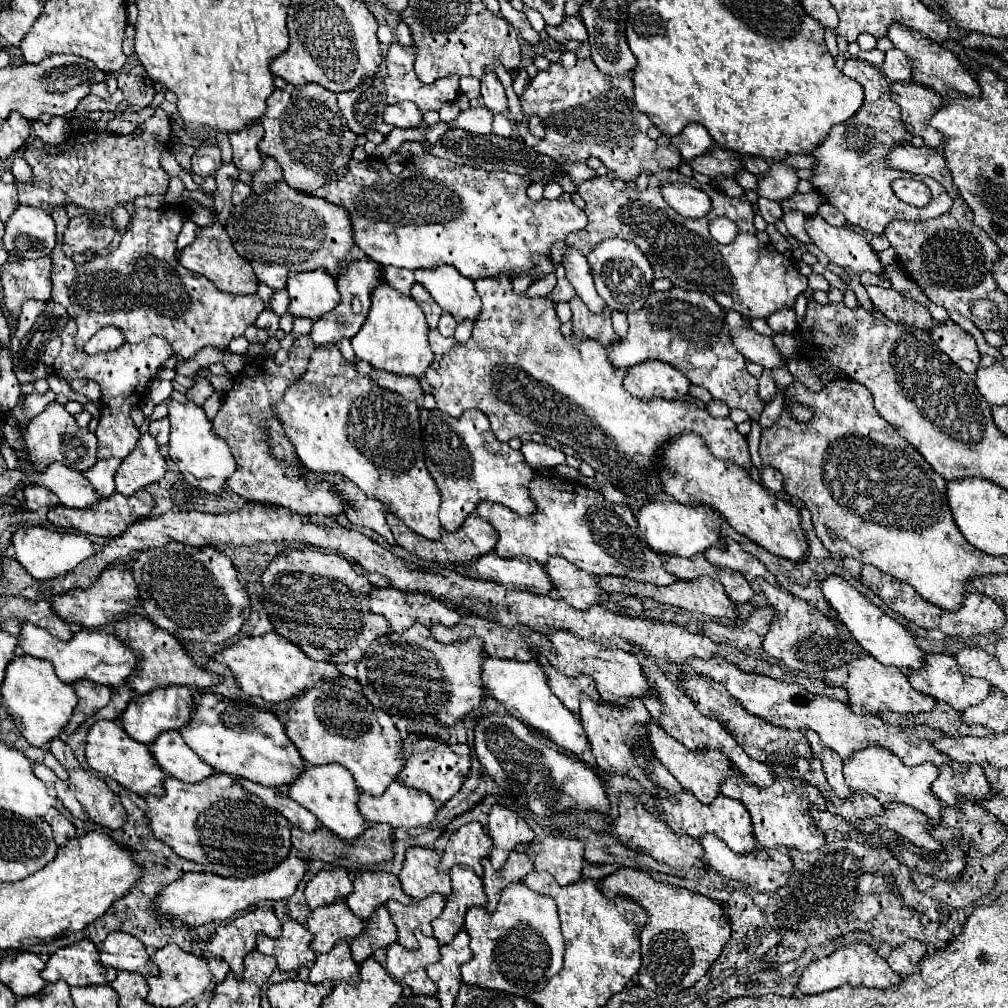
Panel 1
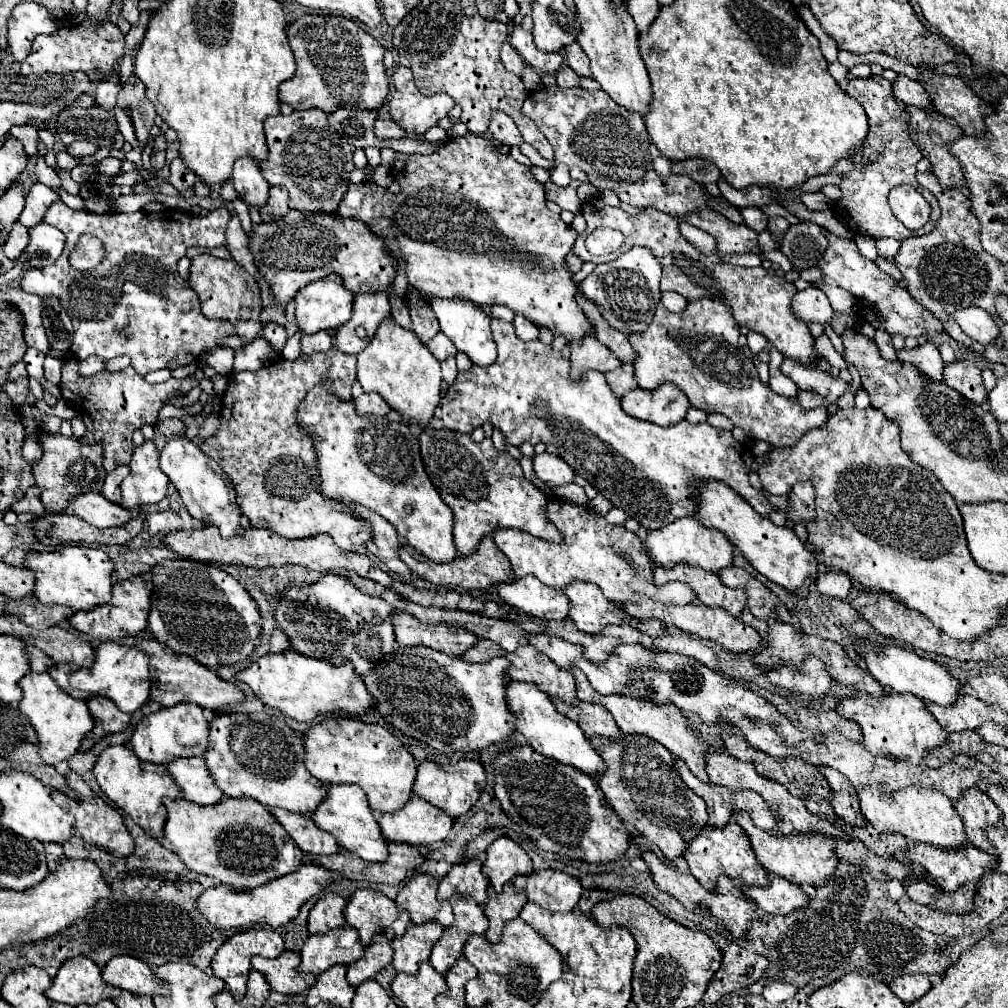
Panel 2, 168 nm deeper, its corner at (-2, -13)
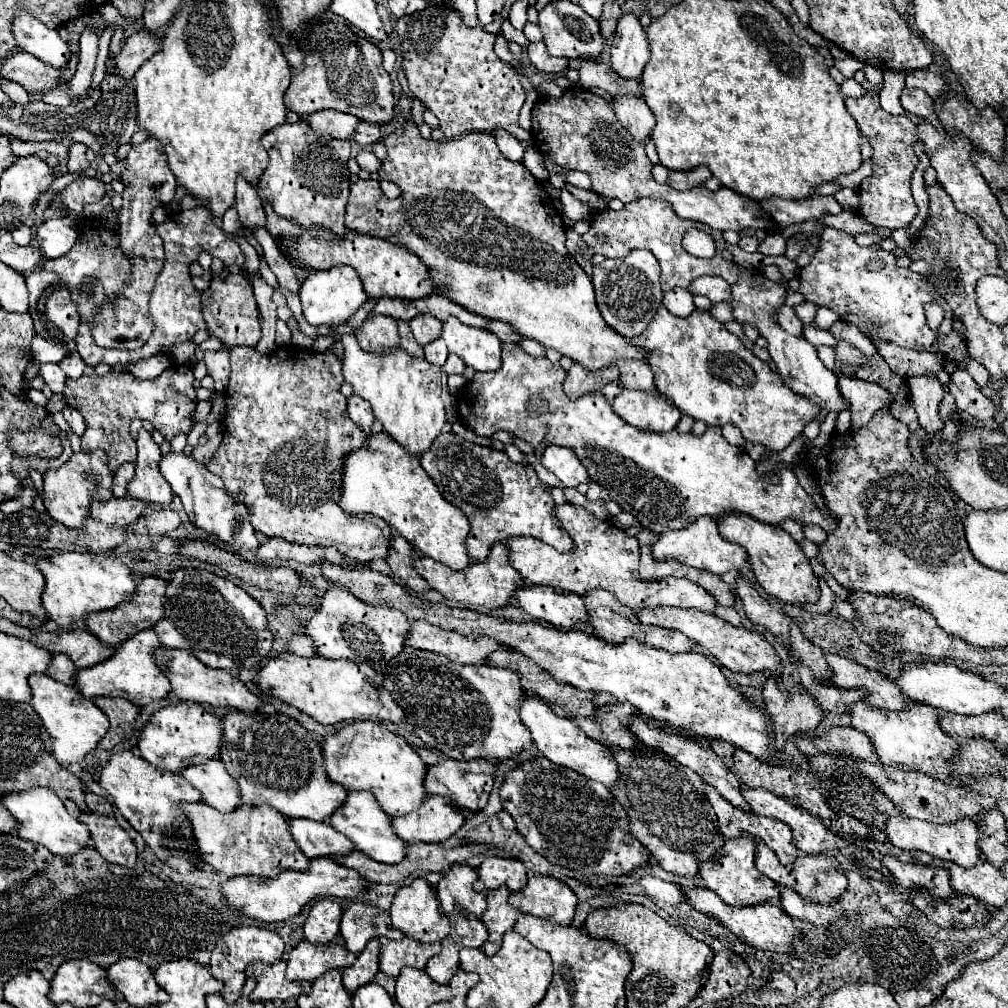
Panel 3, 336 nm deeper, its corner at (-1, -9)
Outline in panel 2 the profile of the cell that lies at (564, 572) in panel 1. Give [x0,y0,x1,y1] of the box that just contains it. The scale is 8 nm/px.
[563,581,663,635]

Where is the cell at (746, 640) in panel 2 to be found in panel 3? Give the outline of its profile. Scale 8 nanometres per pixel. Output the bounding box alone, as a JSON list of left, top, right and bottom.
[638,607,780,677]

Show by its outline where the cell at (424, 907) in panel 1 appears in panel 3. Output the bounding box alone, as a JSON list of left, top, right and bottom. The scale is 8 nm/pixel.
[378,937,440,977]

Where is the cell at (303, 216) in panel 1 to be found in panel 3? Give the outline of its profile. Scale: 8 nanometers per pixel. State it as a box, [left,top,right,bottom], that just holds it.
[294,229,442,299]

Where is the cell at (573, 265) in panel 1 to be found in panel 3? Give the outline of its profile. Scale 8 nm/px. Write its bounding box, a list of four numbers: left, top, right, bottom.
[618,359,660,395]

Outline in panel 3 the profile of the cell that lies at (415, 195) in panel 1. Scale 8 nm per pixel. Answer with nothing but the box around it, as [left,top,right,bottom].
[344,123,646,371]

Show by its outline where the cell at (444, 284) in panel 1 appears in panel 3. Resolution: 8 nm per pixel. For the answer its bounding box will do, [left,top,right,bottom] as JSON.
[442,317,502,371]

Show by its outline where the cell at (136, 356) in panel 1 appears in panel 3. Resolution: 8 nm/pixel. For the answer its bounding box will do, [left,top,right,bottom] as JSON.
[64,365,196,471]

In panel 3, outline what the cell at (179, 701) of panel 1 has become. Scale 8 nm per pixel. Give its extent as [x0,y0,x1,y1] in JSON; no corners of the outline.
[138,703,222,773]

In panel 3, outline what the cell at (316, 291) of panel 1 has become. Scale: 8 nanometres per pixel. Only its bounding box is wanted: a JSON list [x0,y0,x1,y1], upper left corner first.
[300,265,368,325]

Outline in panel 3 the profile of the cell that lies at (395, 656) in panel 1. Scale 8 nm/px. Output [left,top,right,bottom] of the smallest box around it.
[384,647,532,761]

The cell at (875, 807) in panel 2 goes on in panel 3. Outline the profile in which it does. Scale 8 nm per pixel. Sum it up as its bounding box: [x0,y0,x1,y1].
[886,817,982,867]

